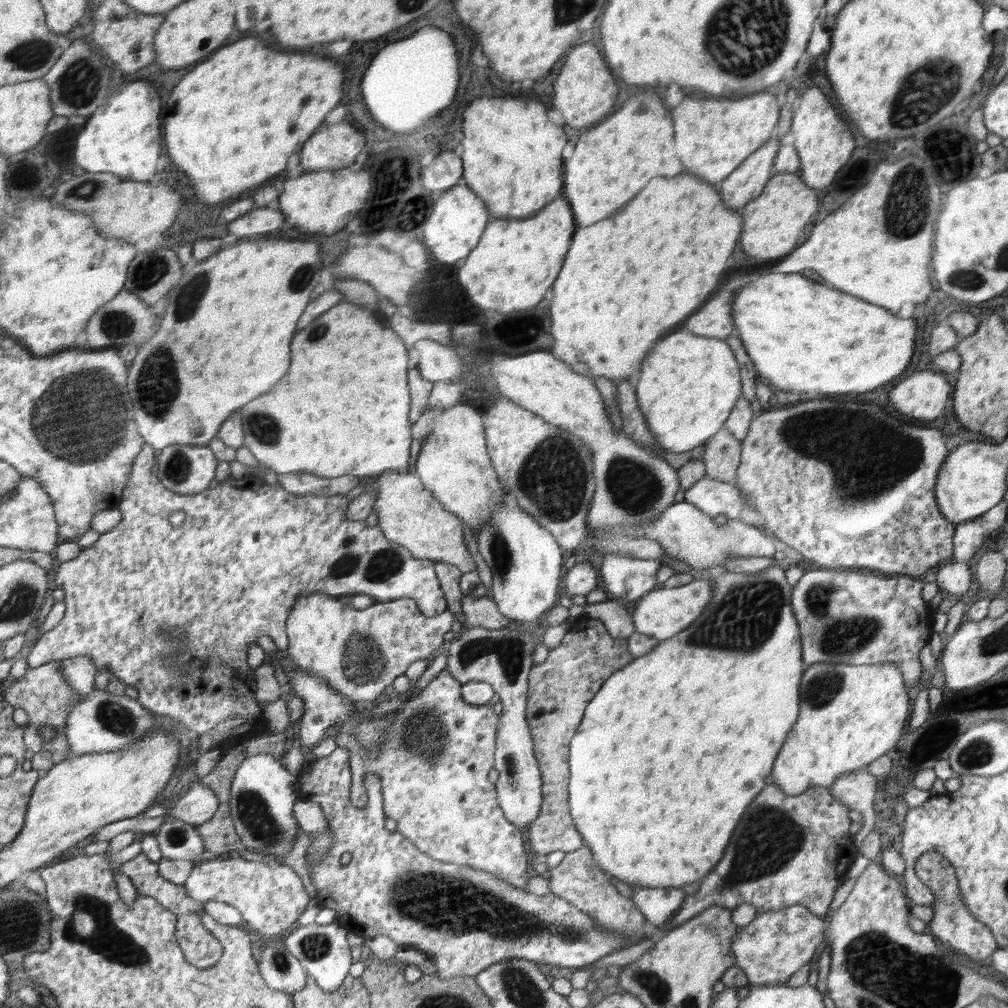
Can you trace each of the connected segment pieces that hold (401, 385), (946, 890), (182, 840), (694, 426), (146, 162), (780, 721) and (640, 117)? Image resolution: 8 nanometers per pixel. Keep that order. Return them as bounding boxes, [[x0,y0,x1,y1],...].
[[241,301,412,478],[915,850,999,961],[154,820,206,860],[635,330,742,454],[74,80,162,181],[569,564,804,888],[564,92,684,226]]

